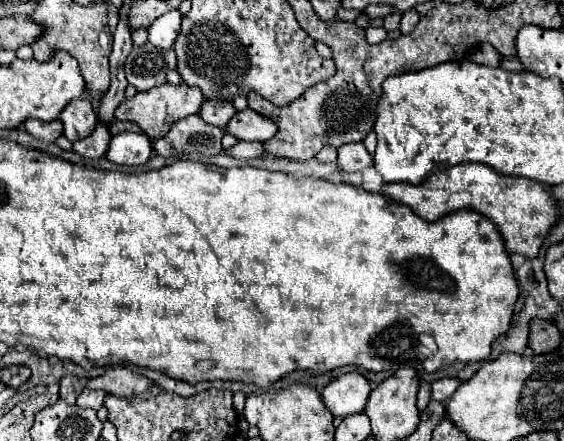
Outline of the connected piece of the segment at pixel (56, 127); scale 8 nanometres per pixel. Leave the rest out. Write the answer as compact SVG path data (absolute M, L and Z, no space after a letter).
M25 120L23 122L25 130L37 138L37 140L43 140L43 142L55 142L61 134L63 134L63 124L59 120L53 120L53 122L41 122L41 120Z

